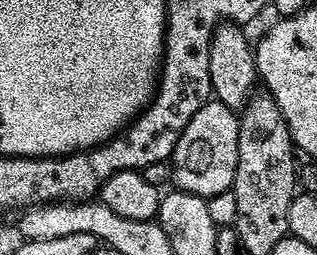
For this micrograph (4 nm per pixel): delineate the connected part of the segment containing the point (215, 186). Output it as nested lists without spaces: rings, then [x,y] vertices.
[[[211,99],[195,115],[191,123],[183,129],[179,143],[171,158],[173,165],[173,185],[191,195],[203,198],[228,193],[233,188],[236,164],[239,163],[239,135],[241,123],[238,114],[228,109],[222,101]]]

